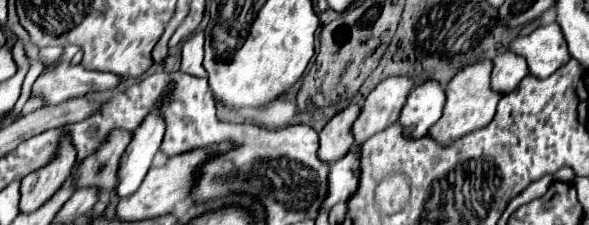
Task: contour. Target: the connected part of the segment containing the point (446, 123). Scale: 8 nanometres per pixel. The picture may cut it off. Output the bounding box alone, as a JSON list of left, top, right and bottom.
[429,60,503,144]

